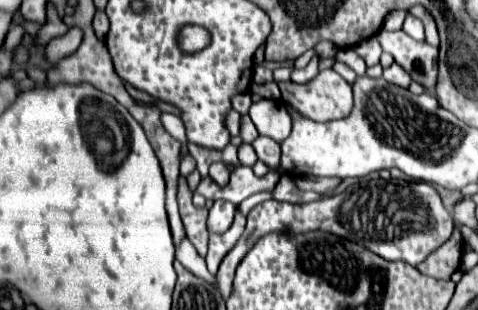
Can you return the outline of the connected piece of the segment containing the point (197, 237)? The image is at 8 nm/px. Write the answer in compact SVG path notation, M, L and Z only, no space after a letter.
M180 175L178 179L178 207L182 215L182 223L186 229L186 237L192 241L192 245L198 249L198 253L206 255L208 247L208 229L206 229L206 215L208 209L198 209L192 203L192 191L186 183L186 177Z

